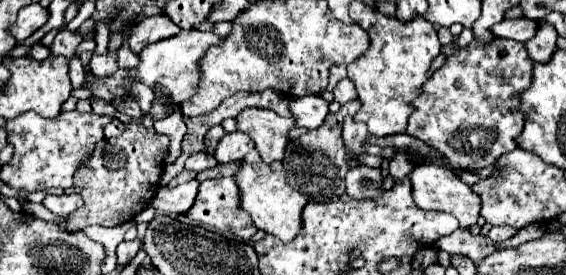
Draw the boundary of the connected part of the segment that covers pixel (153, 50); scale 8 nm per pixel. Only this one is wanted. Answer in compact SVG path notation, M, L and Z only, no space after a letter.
M182 30L180 34L160 40L152 46L146 46L140 52L140 64L130 72L132 78L144 82L146 86L160 84L162 90L172 98L172 102L182 104L192 94L196 94L196 86L200 84L200 58L204 58L206 50L224 38L214 32L200 32L200 30Z

